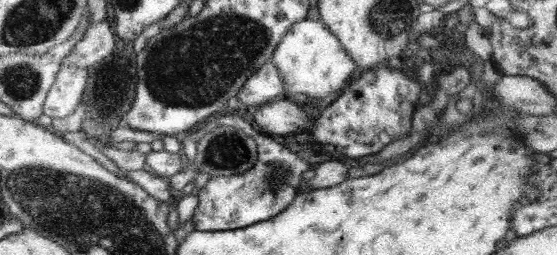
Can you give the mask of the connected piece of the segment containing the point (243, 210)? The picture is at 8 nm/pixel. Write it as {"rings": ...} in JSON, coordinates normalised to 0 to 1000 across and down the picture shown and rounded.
{"rings":[[[433,435],[411,439],[391,459],[391,467],[384,467],[384,475],[368,482],[368,490],[363,490],[361,506],[355,502],[341,514],[323,565],[327,608],[336,612],[339,627],[345,627],[354,600],[355,553],[377,518],[377,510],[391,494],[427,502],[429,510],[434,510],[434,518],[445,525],[458,553],[461,576],[461,627],[460,639],[456,639],[456,655],[443,663],[434,678],[411,690],[379,690],[370,725],[359,741],[359,757],[355,757],[355,812],[352,812],[352,835],[348,835],[343,859],[348,875],[348,898],[409,910],[411,902],[434,898],[442,886],[478,867],[479,859],[499,843],[524,796],[524,784],[528,784],[531,761],[535,761],[546,671],[558,663],[560,647],[557,647],[553,631],[535,616],[531,600],[526,600],[512,573],[503,541],[476,525],[467,514],[467,506],[460,510],[452,486],[449,486],[443,443]]]}

